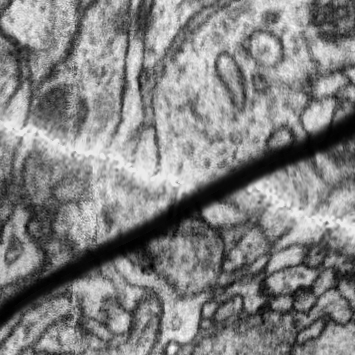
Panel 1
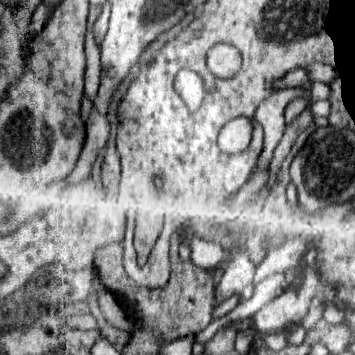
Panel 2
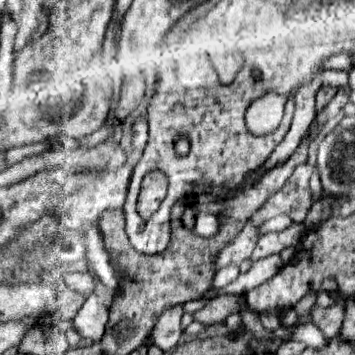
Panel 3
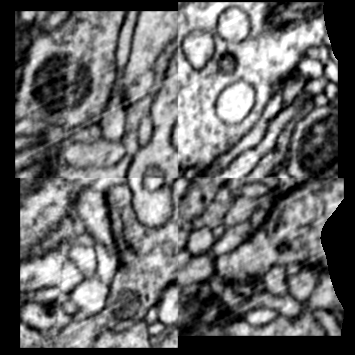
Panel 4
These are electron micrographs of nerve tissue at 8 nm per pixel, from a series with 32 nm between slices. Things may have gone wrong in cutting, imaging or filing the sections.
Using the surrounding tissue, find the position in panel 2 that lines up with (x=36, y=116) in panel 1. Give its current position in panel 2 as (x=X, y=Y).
(x=3, y=145)

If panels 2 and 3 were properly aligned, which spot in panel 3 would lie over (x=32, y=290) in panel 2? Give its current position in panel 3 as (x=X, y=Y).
(x=30, y=242)

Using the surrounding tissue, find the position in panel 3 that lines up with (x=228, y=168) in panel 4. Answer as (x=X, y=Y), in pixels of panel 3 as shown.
(x=259, y=180)

